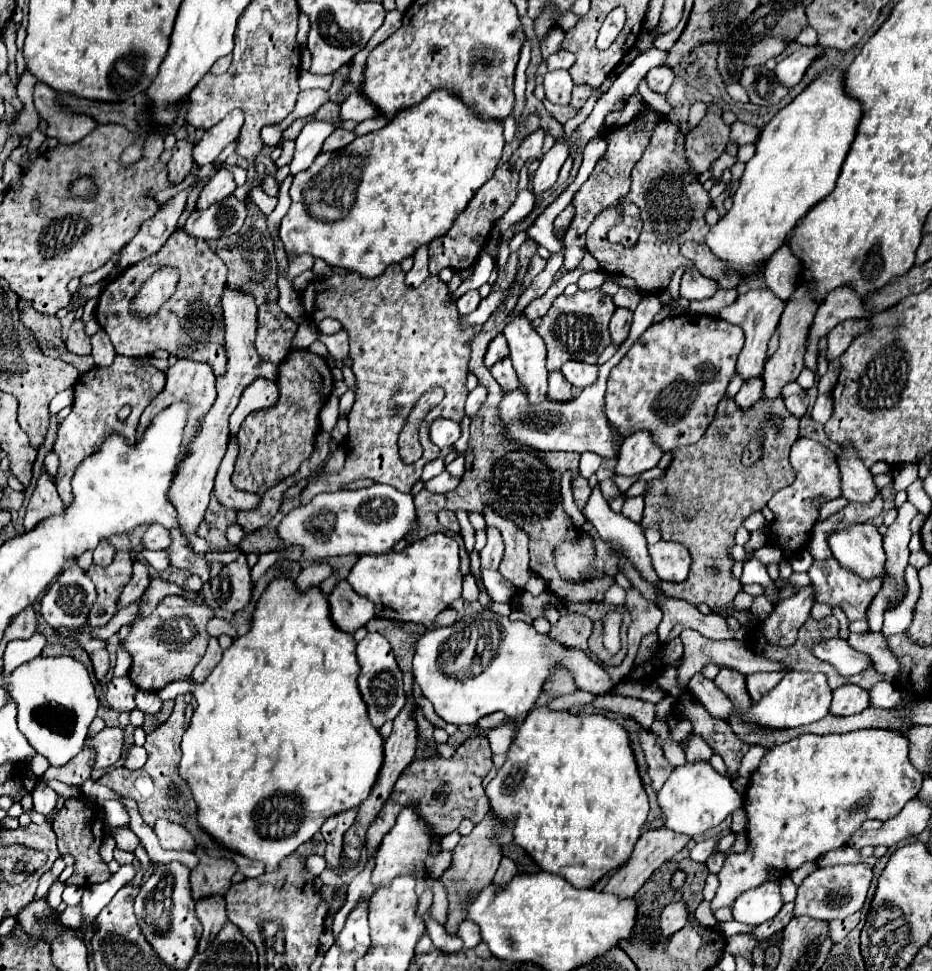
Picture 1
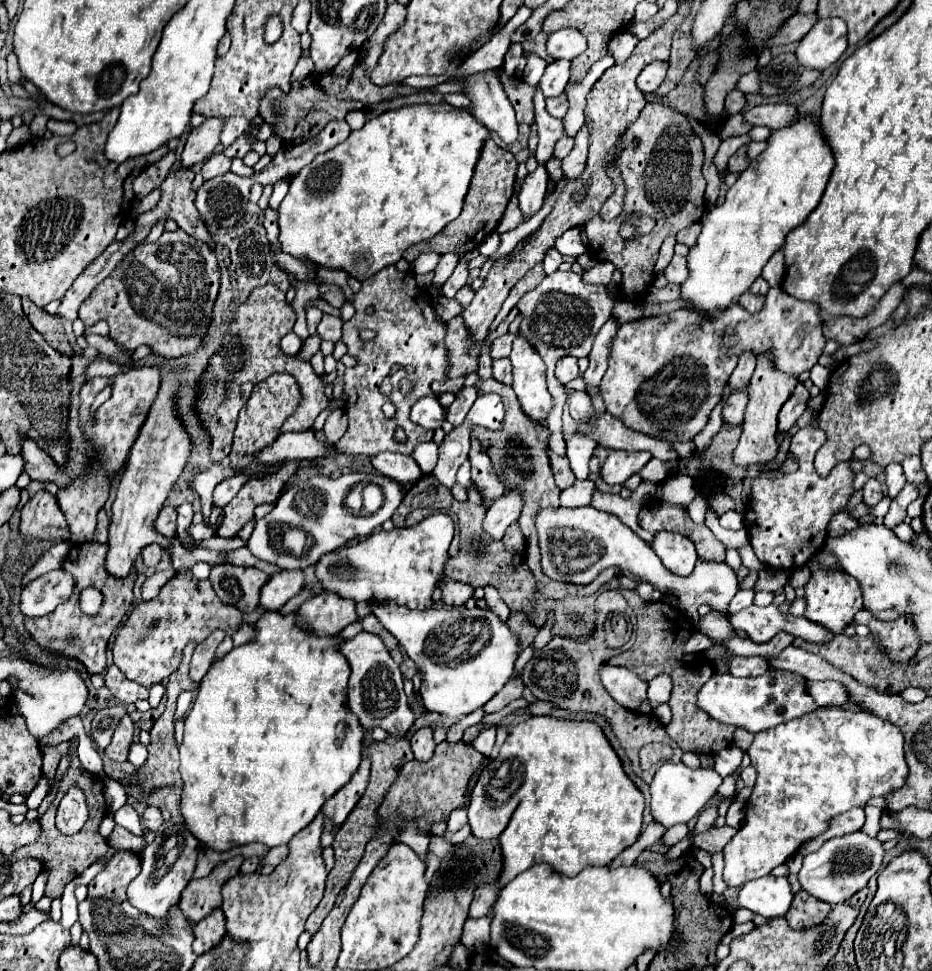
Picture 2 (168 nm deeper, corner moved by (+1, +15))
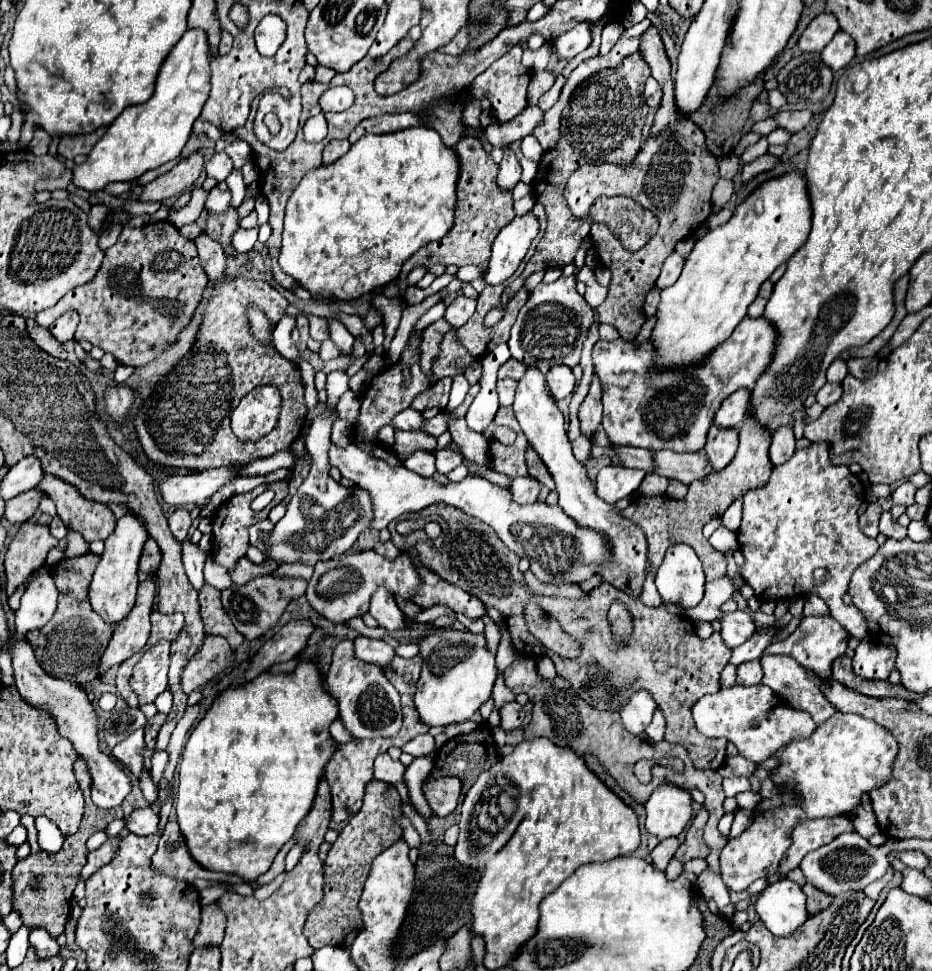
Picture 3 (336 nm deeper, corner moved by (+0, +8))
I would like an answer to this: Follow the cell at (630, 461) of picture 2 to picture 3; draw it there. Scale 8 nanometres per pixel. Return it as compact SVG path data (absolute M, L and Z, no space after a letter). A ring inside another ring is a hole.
M608 465L602 467L596 477L596 495L606 503L616 503L632 495L644 479L644 471L628 469L622 465Z

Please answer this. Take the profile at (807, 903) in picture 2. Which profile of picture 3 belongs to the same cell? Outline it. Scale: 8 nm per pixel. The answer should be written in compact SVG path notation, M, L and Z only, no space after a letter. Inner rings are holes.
M806 883L802 887L804 895L806 895L806 907L808 907L808 915L816 915L820 911L824 911L824 907L828 907L832 903L832 897L814 889L810 883Z

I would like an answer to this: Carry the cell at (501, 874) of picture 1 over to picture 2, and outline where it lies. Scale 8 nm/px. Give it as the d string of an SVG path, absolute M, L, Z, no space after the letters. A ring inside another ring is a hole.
M495 884L479 886L479 888L475 890L475 898L473 898L471 908L469 908L469 918L481 918L481 916L489 914L495 898L497 898L497 888L495 888Z

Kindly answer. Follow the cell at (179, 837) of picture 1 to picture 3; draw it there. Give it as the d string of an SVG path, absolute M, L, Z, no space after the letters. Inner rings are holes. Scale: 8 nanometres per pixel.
M150 807L134 809L126 819L126 827L136 835L154 835L158 831L158 815Z

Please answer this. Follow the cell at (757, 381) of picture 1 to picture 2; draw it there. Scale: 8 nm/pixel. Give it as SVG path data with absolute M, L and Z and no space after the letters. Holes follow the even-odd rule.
M739 392L739 396L729 396L723 404L723 422L729 426L741 426L743 412L747 406L747 392Z

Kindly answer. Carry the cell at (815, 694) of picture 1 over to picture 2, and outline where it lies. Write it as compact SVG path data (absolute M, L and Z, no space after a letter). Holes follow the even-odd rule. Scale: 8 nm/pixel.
M775 668L757 678L735 678L729 672L713 674L699 690L697 704L699 710L707 712L713 720L735 728L743 728L753 734L801 718L817 708L815 700L811 700L811 696L807 694L801 676L793 676L793 672L783 672Z

